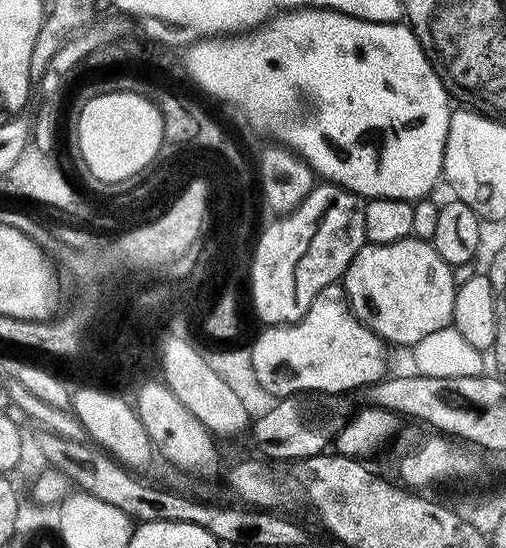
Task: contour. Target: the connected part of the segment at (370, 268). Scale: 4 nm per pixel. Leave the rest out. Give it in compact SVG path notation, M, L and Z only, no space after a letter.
M413 236L394 244L364 245L349 264L342 285L353 316L370 332L393 347L411 348L430 332L452 325L457 288L452 269L431 241Z

